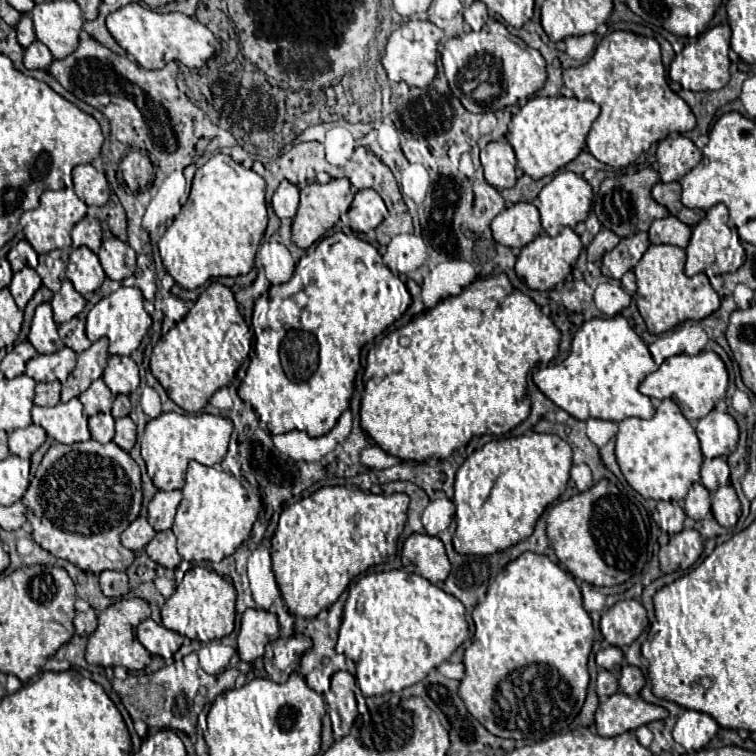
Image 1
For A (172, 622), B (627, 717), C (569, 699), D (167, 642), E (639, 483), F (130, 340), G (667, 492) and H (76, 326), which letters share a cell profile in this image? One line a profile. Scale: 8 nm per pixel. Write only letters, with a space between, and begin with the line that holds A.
A
B
C
D
E G
F
H

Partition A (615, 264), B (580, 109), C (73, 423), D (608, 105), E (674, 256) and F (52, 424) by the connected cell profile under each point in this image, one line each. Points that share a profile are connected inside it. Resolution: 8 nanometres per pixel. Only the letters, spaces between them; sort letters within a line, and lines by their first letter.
A
B
C F
D
E

